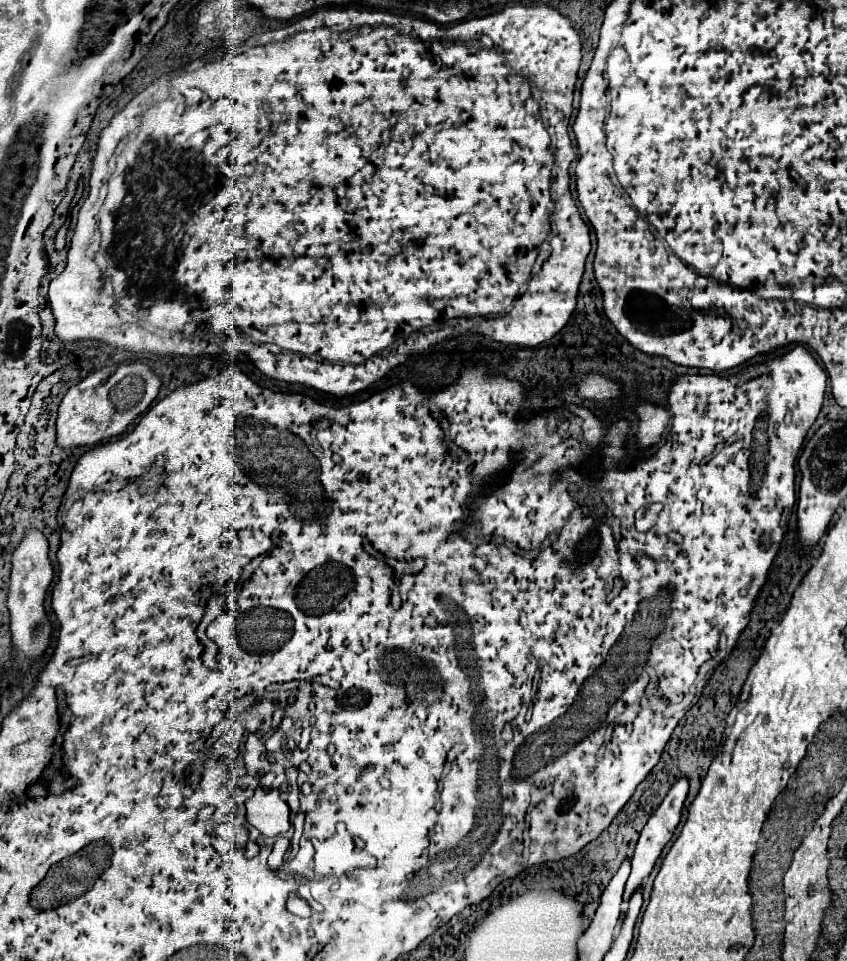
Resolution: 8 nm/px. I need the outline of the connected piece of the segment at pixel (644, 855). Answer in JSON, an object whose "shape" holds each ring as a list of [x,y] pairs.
{"shape":[[[681,778],[679,782],[675,782],[675,786],[669,790],[669,794],[665,796],[665,800],[659,804],[659,808],[653,812],[653,816],[649,818],[649,822],[645,824],[645,828],[641,830],[641,836],[639,836],[639,842],[637,842],[637,848],[635,848],[635,854],[631,858],[631,876],[627,880],[627,888],[625,888],[625,894],[623,894],[623,900],[631,900],[633,892],[637,888],[641,888],[643,880],[651,874],[657,858],[661,856],[663,848],[667,846],[667,842],[673,838],[673,832],[681,820],[681,808],[683,808],[683,802],[687,798],[687,790],[689,790],[689,782],[687,778]]]}

